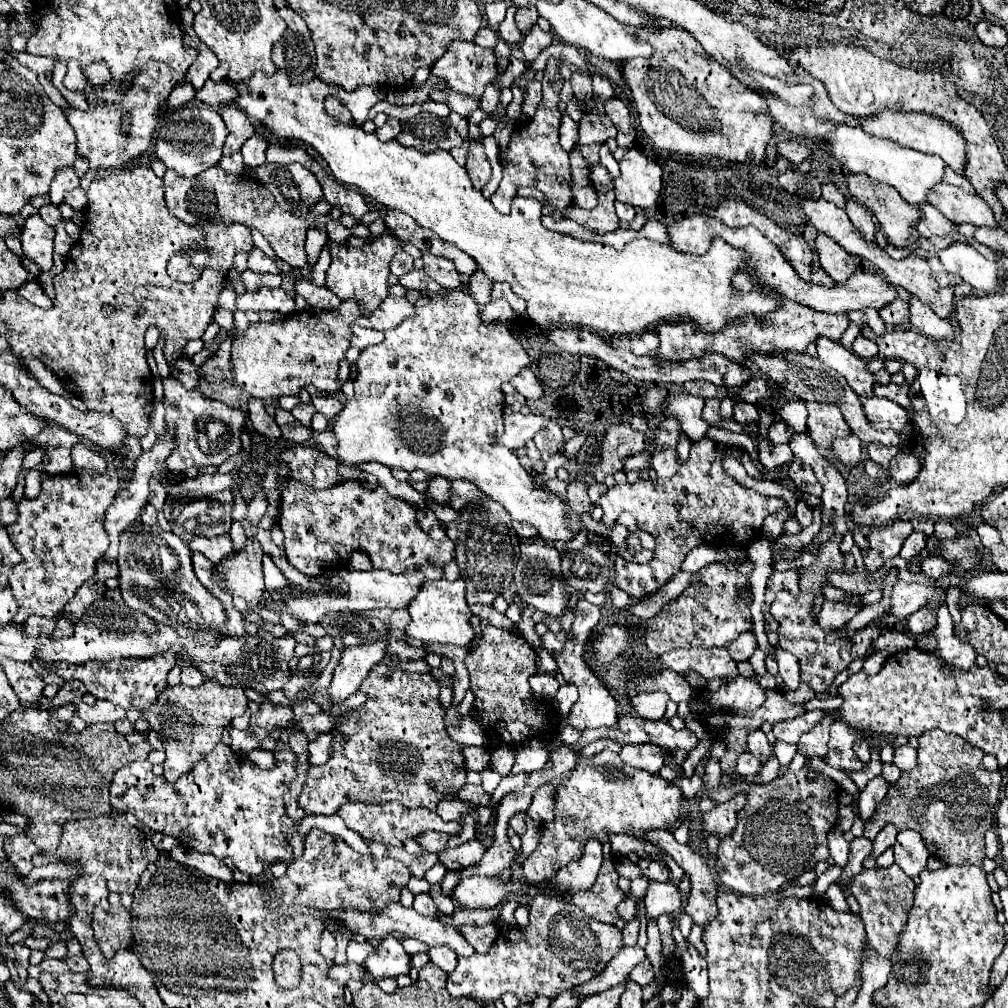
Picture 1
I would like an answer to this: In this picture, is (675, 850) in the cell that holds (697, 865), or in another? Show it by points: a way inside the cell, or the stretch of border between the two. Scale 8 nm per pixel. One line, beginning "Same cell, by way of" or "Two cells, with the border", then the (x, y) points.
Same cell, by way of (680, 848)

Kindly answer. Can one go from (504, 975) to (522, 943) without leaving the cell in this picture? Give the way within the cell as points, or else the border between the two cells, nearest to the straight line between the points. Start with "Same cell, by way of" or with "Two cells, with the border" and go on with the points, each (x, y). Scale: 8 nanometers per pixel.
Same cell, by way of (516, 971)

